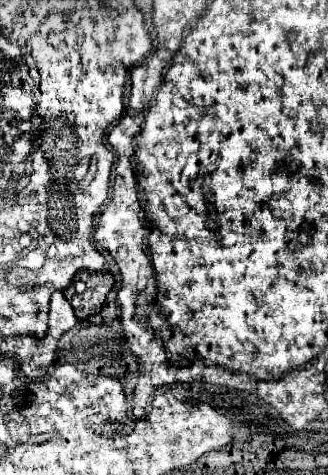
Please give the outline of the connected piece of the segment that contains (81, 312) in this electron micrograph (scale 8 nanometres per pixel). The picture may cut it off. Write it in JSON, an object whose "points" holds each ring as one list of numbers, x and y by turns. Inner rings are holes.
{"points":[[82,271,82,277,72,285,74,289,66,287,62,293,74,307,78,321,86,321,102,309,112,285,114,277,106,271]]}

